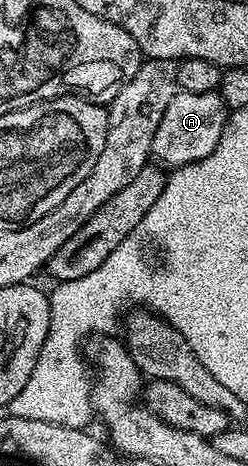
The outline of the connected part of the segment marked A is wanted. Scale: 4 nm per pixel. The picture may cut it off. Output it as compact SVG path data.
M177 90L174 101L170 101L170 105L166 105L166 113L162 113L158 133L154 133L151 158L168 169L185 167L187 163L200 161L202 157L214 153L214 145L218 145L222 137L222 129L229 114L230 108L224 104L219 90L208 93Z

